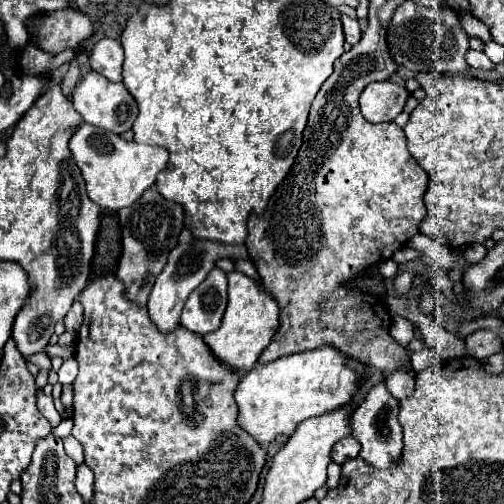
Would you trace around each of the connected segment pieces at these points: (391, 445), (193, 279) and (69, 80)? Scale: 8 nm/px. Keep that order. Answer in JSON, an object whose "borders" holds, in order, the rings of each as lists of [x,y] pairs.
{"borders":[[[[378,383],[372,387],[368,397],[358,405],[358,409],[350,417],[352,425],[352,437],[362,445],[360,457],[376,469],[388,469],[394,467],[402,457],[402,427],[398,425],[398,411],[400,403],[394,399],[384,383]]],[[[194,237],[190,245],[178,243],[168,253],[168,263],[162,269],[162,273],[158,275],[158,279],[156,279],[154,287],[152,287],[150,299],[148,299],[150,319],[156,323],[156,327],[160,331],[172,331],[180,323],[180,311],[184,307],[184,301],[198,287],[198,283],[202,283],[206,279],[206,275],[216,267],[216,261],[222,259],[222,257],[248,259],[248,251],[246,251],[244,245],[224,245],[224,243],[218,243],[218,241]]],[[[74,59],[74,61],[70,63],[68,75],[64,77],[64,91],[68,91],[68,95],[72,95],[76,83],[78,83],[78,75],[80,75],[80,73],[78,73],[78,59]]]]}

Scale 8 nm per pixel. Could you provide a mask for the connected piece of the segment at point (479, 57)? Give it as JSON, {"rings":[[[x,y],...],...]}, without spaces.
{"rings":[[[468,49],[466,63],[474,69],[494,69],[494,63],[482,51],[474,51],[474,49]]]}

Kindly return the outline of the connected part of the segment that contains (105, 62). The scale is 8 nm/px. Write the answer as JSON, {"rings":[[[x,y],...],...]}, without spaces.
{"rings":[[[100,39],[90,53],[90,67],[114,83],[122,81],[122,61],[124,51],[118,39]]]}

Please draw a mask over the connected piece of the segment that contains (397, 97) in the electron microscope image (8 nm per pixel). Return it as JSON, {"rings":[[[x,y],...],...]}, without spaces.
{"rings":[[[392,81],[370,83],[360,95],[362,115],[374,123],[394,121],[402,113],[408,95],[410,93],[402,85],[396,85]]]}

